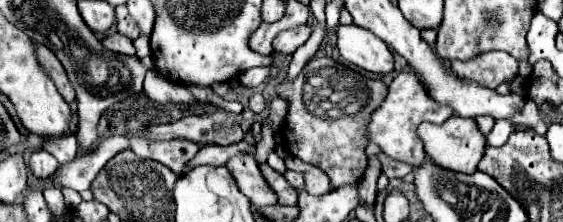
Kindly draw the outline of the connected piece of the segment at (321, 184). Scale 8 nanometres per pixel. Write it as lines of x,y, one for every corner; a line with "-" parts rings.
288,157
288,159
286,159
286,167
288,167
288,169
294,169
294,171
298,171
298,173
304,175
306,191
308,191
310,195
324,195
324,193
332,191
328,175
326,175
324,171
320,171
318,167
310,165
310,163
304,163
304,161
296,159
296,157

